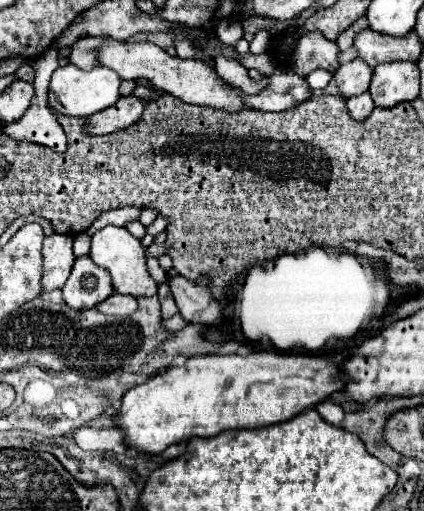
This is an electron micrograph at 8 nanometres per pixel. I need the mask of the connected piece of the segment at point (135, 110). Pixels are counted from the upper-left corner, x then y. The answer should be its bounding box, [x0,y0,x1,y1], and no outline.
[84,96,144,136]

